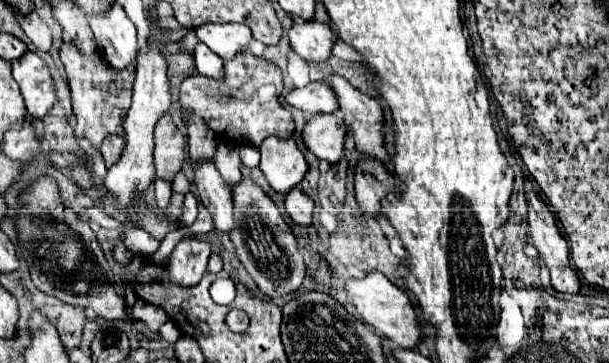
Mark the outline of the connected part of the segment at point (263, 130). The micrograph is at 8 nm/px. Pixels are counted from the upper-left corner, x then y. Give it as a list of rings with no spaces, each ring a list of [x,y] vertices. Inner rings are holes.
[[[199,42],[195,46],[193,58],[199,74],[185,78],[179,90],[179,102],[185,120],[191,114],[201,116],[217,136],[237,146],[241,144],[259,146],[267,136],[291,138],[291,134],[295,132],[295,122],[291,112],[285,110],[283,104],[279,102],[279,96],[283,92],[283,76],[277,66],[269,64],[263,58],[255,58],[249,52],[239,52],[233,60],[225,62],[223,78],[223,60],[205,44]]]

